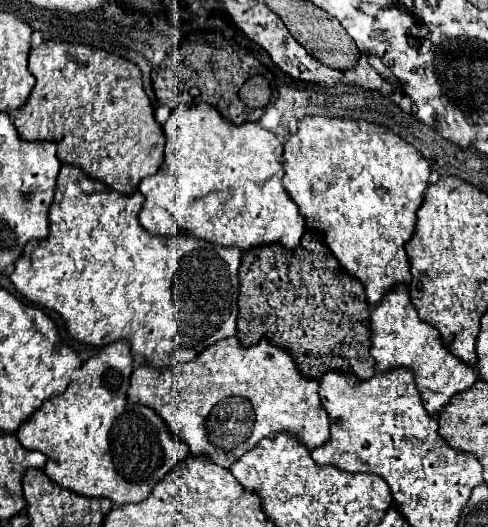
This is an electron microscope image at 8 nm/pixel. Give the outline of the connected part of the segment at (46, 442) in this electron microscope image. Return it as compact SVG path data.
M113 342L111 346L101 348L79 370L73 372L71 382L61 396L43 402L43 406L19 426L17 438L21 446L25 446L27 450L39 450L47 456L43 472L61 488L67 488L87 498L107 498L115 506L137 504L151 494L151 476L155 486L173 466L177 466L189 456L187 446L183 452L183 442L179 442L179 438L171 434L169 426L151 408L127 402L125 392L131 372L131 348L127 346L127 342Z

